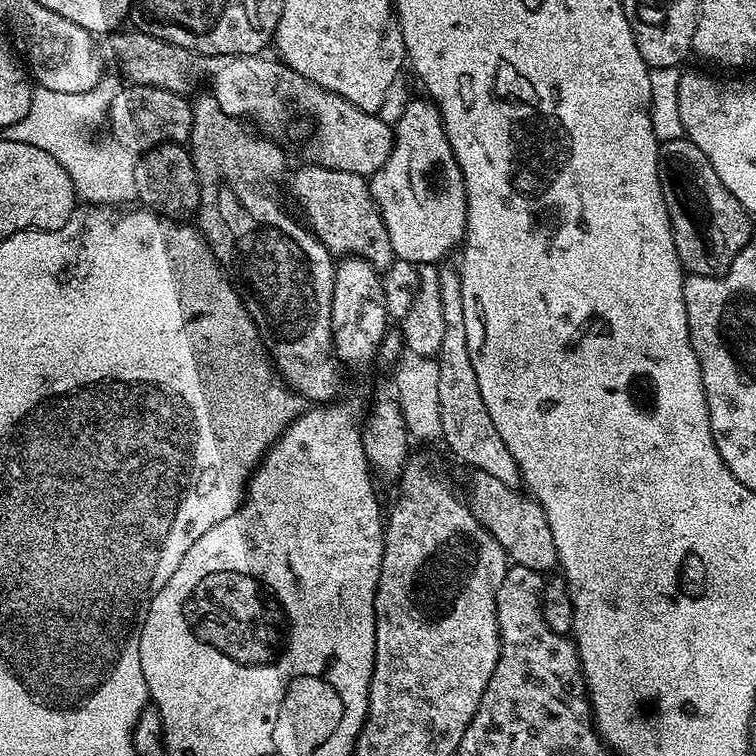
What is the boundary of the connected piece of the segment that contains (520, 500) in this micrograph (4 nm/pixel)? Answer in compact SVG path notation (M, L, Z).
M469 471L468 493L466 499L468 507L482 526L490 530L502 547L512 564L521 564L530 570L541 574L548 574L551 568L557 567L554 534L550 534L550 522L546 522L546 514L538 501L531 495L521 494L517 489L506 486L506 482L498 482L498 478L490 478L490 474Z

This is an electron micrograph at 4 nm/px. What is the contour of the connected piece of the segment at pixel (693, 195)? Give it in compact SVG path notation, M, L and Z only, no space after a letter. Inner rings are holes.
M687 138L665 140L659 145L659 150L658 166L664 196L676 196L676 204L680 204L681 212L684 212L684 216L688 216L688 224L692 224L692 228L696 227L696 236L700 236L700 244L704 244L704 252L711 254L712 271L715 274L727 272L734 257L747 246L749 238L754 235L751 213L748 213L742 204L734 198L734 194L730 194L726 190L726 186L722 186L721 179L718 178L709 159L706 158L702 150L698 149L698 146L694 146L691 140ZM684 168L688 168L688 179L683 174Z

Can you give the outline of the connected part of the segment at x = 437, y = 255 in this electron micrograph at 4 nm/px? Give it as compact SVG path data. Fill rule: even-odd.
M431 99L412 100L404 108L404 120L412 124L404 132L404 172L400 168L385 166L377 170L368 180L368 192L376 208L382 214L386 234L390 234L390 246L395 259L405 260L417 266L436 264L448 250L463 241L466 230L465 211L468 207L464 175L452 153L446 138L440 110Z

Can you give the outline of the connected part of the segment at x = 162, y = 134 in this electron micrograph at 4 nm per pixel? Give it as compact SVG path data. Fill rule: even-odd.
M128 84L117 91L114 102L108 107L106 128L112 131L111 139L115 143L137 154L159 144L187 145L192 139L192 106L189 97L179 92Z

